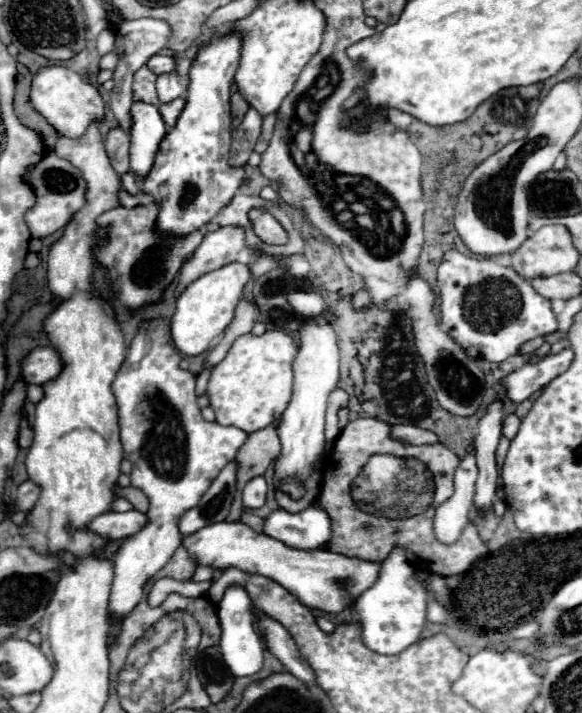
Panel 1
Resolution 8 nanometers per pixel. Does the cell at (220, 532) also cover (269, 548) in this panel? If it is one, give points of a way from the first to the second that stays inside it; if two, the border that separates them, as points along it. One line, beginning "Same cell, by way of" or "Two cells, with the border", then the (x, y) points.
Same cell, by way of (257, 546)

